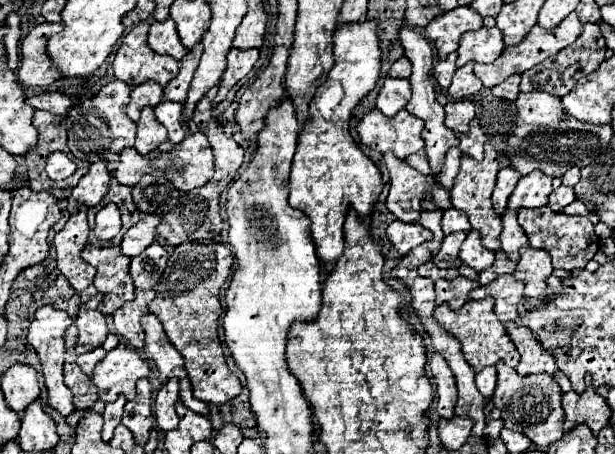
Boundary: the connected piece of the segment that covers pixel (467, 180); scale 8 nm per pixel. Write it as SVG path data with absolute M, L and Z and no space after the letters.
M486 144L484 148L484 160L477 162L468 155L462 154L460 172L456 176L456 182L454 182L454 188L452 188L452 194L450 194L450 202L454 208L462 210L470 224L472 224L472 230L480 232L482 236L482 244L488 248L488 250L500 250L500 232L502 232L502 218L494 214L494 208L492 208L492 190L494 190L494 184L496 184L496 174L498 174L498 162L496 162L496 152L492 152L494 148L490 144Z

